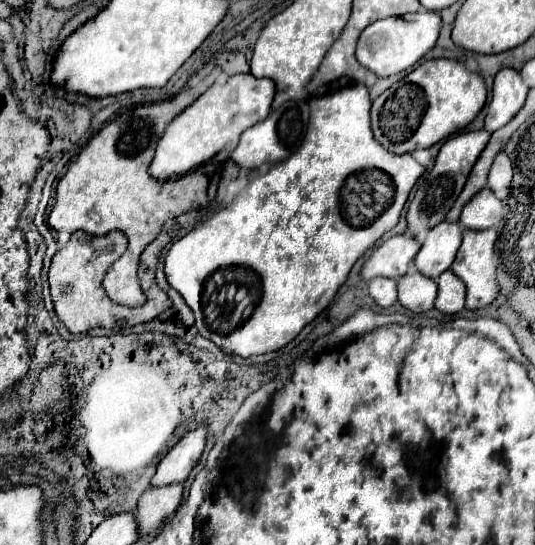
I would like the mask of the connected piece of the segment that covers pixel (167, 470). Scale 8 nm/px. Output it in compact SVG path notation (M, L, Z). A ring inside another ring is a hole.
M201 423L191 429L159 463L157 473L151 485L167 485L175 481L185 481L191 469L197 465L199 457L203 455L205 443L209 435L209 425Z

